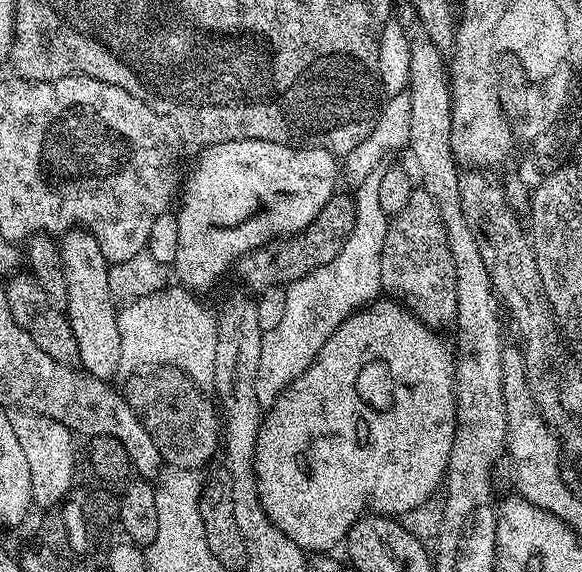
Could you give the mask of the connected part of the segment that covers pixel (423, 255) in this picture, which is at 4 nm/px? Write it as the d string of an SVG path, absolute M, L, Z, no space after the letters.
M415 188L407 200L407 205L397 216L392 217L387 238L384 239L383 254L380 256L382 291L402 303L412 315L434 330L452 329L456 318L457 283L454 259L451 258L448 242L437 200L424 189Z

